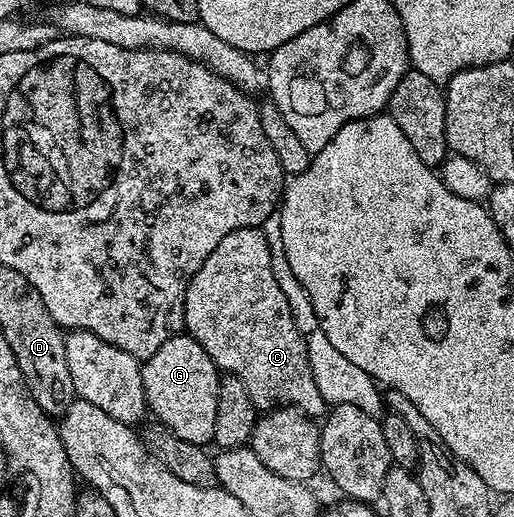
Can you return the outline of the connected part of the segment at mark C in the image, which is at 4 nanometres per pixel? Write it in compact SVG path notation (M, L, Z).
M262 228L235 229L235 233L227 233L227 237L223 237L223 241L219 241L219 245L215 245L215 249L211 249L211 257L207 257L207 261L203 261L203 265L199 265L195 277L191 277L191 281L187 285L184 330L195 341L199 341L199 345L203 345L207 357L211 357L213 364L224 374L239 377L239 381L243 381L243 385L247 385L247 393L251 393L251 401L257 406L258 412L268 413L279 407L296 407L298 411L302 411L310 417L321 417L326 414L325 398L319 393L319 385L315 385L315 377L311 373L311 361L307 353L305 337L295 325L291 305L287 305L287 297L283 297L283 289L279 289L279 281L275 281L275 273L271 269L271 249L267 245L267 237Z

